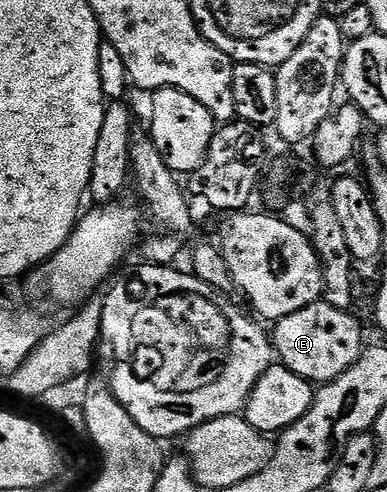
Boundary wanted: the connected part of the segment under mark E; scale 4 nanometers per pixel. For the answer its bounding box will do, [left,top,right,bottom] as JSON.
[273,301,365,385]

